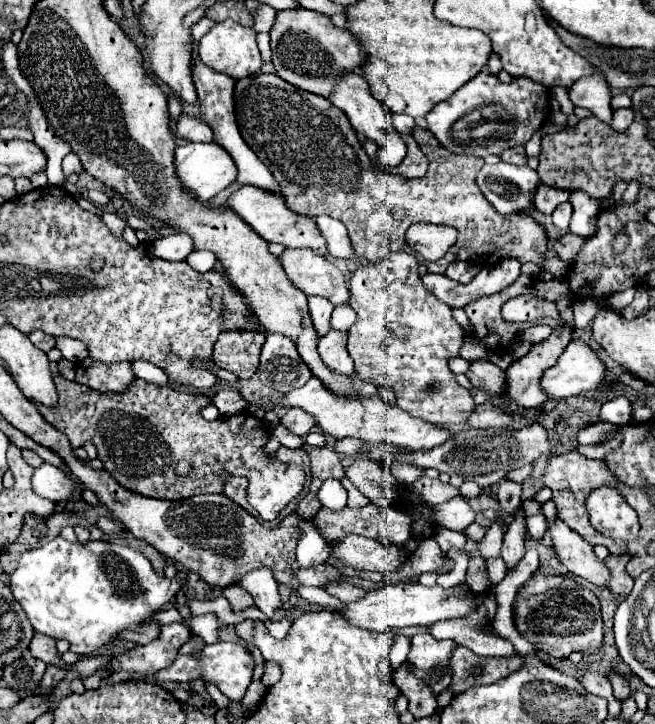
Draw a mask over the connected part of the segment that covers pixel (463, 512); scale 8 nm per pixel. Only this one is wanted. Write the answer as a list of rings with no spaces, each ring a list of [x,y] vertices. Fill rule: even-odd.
[[[456,496],[452,500],[438,504],[438,506],[432,506],[432,516],[434,516],[436,526],[464,534],[466,528],[474,522],[476,512],[472,510],[472,506],[468,504],[466,498]]]

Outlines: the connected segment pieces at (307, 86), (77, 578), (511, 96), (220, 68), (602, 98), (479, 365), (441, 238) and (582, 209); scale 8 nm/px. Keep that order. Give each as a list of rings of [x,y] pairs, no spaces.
[[[306,8],[280,10],[270,30],[270,42],[276,74],[288,84],[320,96],[330,96],[330,88],[340,80],[340,74],[356,70],[366,60],[364,50],[350,32],[336,28],[328,16]]]
[[[56,538],[38,550],[28,550],[20,556],[20,564],[12,574],[12,594],[28,614],[32,626],[40,634],[48,634],[54,640],[68,640],[70,652],[78,656],[88,656],[96,652],[100,646],[108,644],[116,638],[116,634],[128,626],[140,626],[152,620],[152,612],[164,608],[182,588],[186,576],[176,574],[174,578],[160,578],[148,560],[126,546],[110,544],[110,542],[88,542],[88,544],[70,544],[64,538]]]
[[[480,72],[460,90],[456,90],[452,98],[432,108],[432,112],[426,116],[428,130],[432,130],[438,142],[454,154],[472,154],[480,158],[488,154],[500,154],[506,148],[526,144],[534,136],[534,132],[544,122],[548,122],[550,98],[550,88],[526,76],[512,78],[512,82],[504,84],[488,72]]]
[[[234,20],[218,22],[200,40],[198,56],[208,68],[212,68],[216,72],[222,72],[222,74],[226,74],[226,76],[230,76],[234,80],[252,76],[262,68],[262,58],[260,58],[260,50],[258,50],[258,44],[256,44],[256,32],[252,28],[244,28],[244,26],[236,24]]]
[[[600,72],[574,82],[568,90],[568,98],[572,100],[574,106],[586,108],[590,112],[600,112],[600,120],[604,124],[610,122],[610,116],[612,116],[612,112],[610,112],[610,98],[612,98],[610,86],[602,78]]]
[[[472,360],[466,376],[472,386],[484,386],[494,398],[500,398],[500,392],[504,390],[504,372],[490,360]]]
[[[412,224],[406,230],[406,242],[424,260],[440,260],[456,242],[456,230],[434,224]]]
[[[582,192],[570,194],[570,202],[573,206],[572,220],[570,220],[569,226],[570,232],[578,234],[578,236],[584,236],[584,238],[594,236],[600,202],[590,198],[588,194],[582,194]]]

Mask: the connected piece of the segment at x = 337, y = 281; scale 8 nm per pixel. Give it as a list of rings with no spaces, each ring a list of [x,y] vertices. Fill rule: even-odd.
[[[310,248],[284,250],[278,256],[288,280],[300,288],[306,296],[324,296],[334,306],[344,306],[350,300],[340,270],[322,256],[316,256]]]

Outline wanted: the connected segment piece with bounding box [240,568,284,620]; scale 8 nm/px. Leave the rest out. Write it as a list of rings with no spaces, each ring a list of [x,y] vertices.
[[[268,568],[248,572],[242,578],[240,586],[252,594],[254,604],[266,614],[268,620],[272,620],[272,616],[284,606],[278,594],[278,584],[276,580],[272,580],[272,572],[268,572]]]

